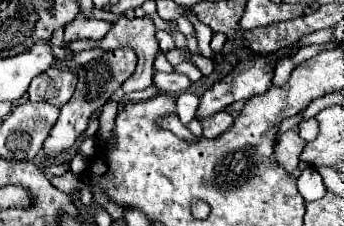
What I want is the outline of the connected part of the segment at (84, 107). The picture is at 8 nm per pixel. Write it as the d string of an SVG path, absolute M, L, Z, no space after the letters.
M132 49L108 51L104 57L94 59L94 61L90 61L90 63L86 63L86 65L82 65L78 69L78 73L76 73L76 77L78 77L76 91L74 91L72 99L60 109L58 121L54 123L48 139L44 141L44 155L46 155L46 159L56 159L64 151L70 151L74 141L86 131L92 113L96 113L110 99L110 95L116 89L120 89L120 85L134 73L134 69L136 69L136 53Z

